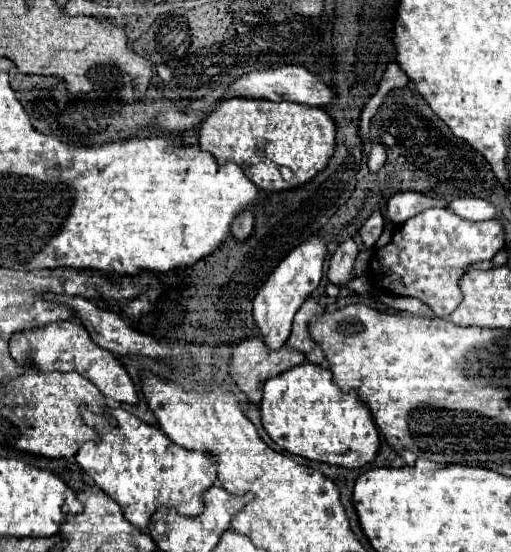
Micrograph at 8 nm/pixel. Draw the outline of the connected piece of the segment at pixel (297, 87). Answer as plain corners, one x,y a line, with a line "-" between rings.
284,65
276,69
264,69
264,71
252,71
242,77
238,77
224,93
222,99
216,103
234,99
234,97
244,97
244,99
268,99
268,101
294,101
294,103
304,103
312,107
326,107
332,103
332,91
328,85
324,85
316,75
306,71
304,67
298,65

